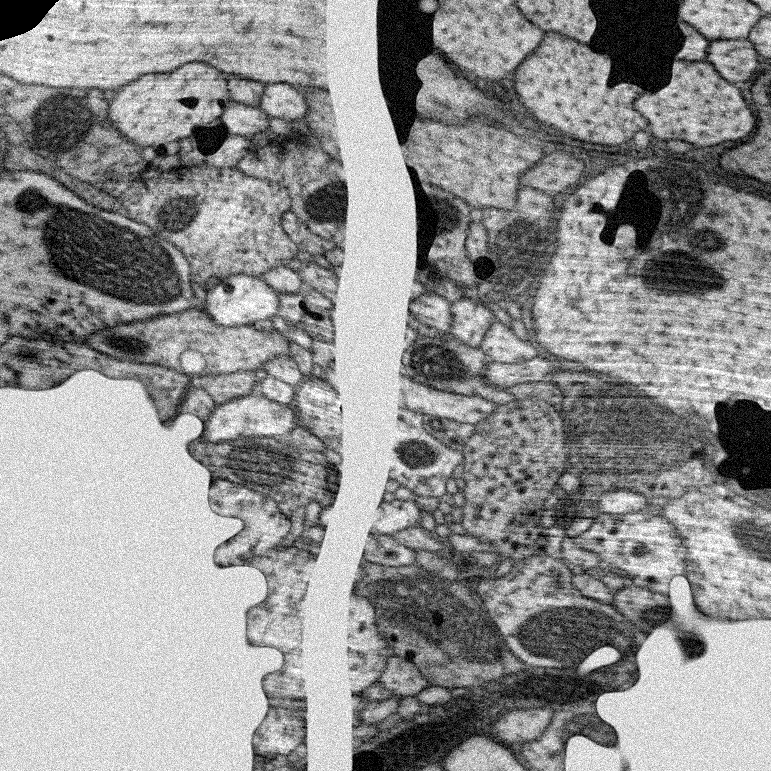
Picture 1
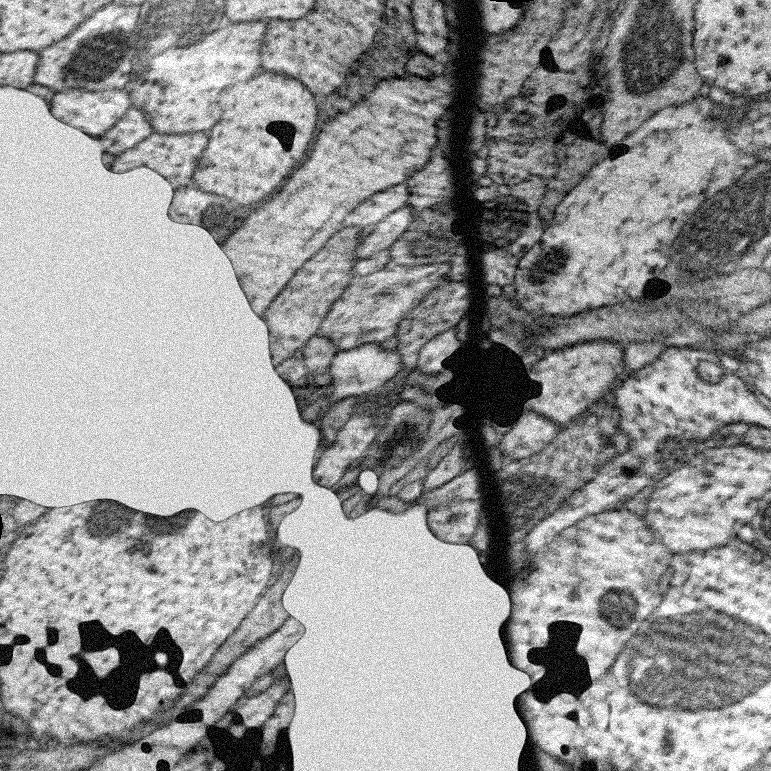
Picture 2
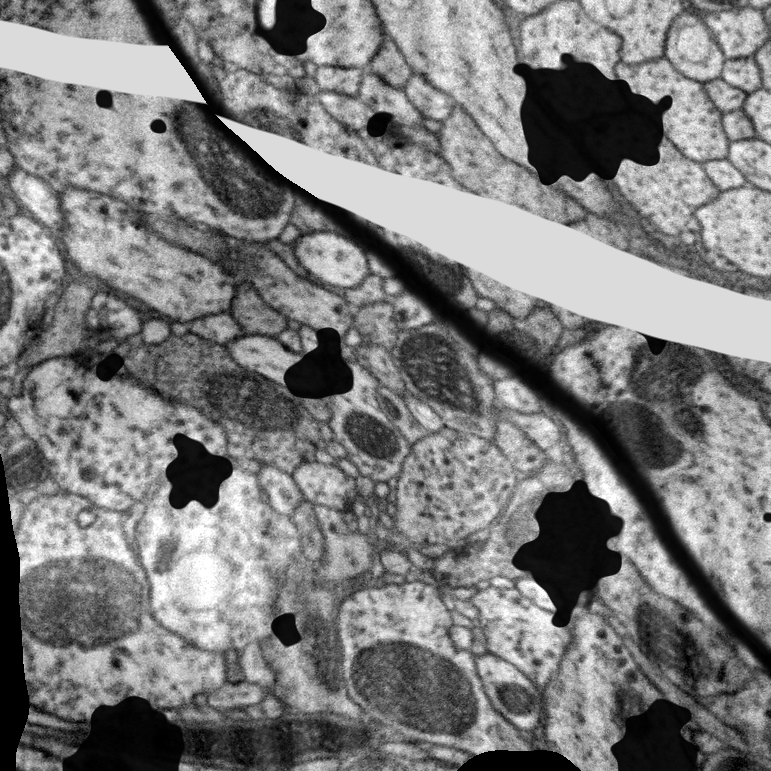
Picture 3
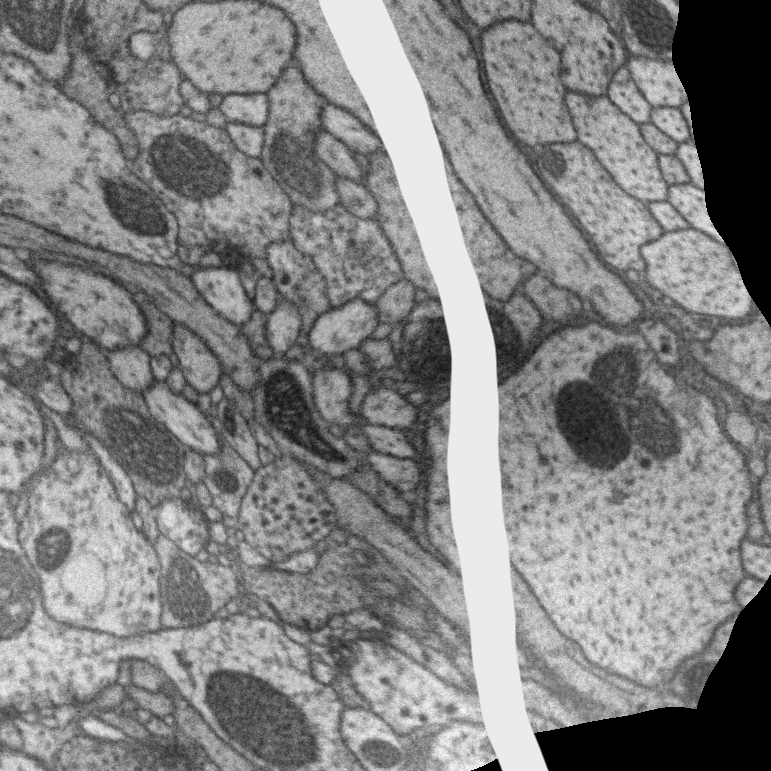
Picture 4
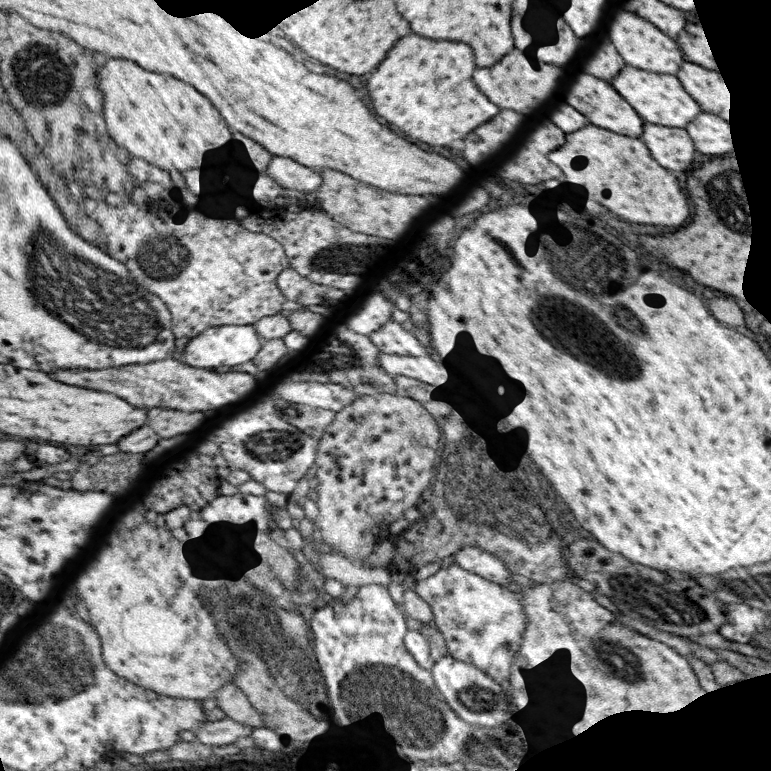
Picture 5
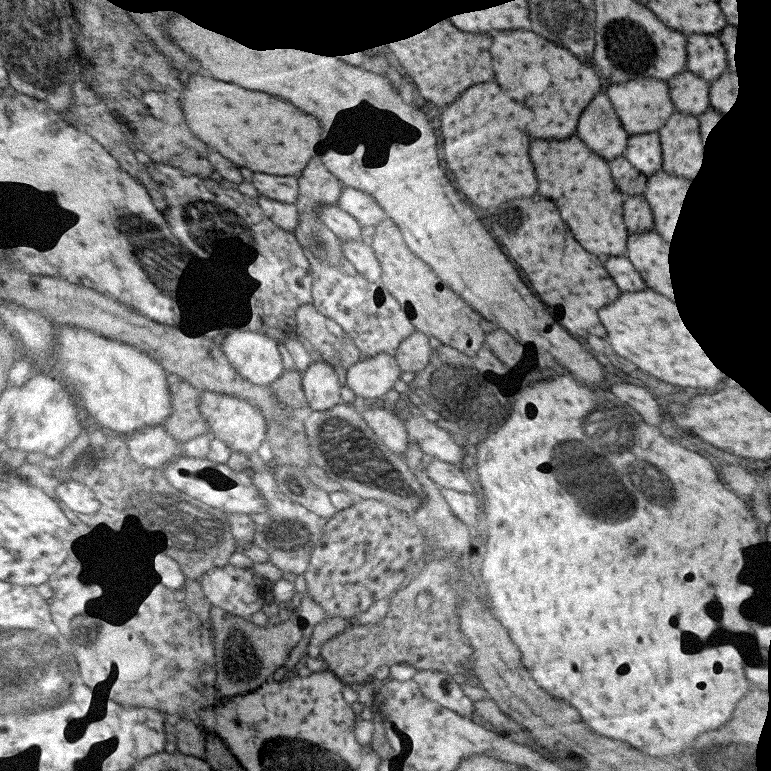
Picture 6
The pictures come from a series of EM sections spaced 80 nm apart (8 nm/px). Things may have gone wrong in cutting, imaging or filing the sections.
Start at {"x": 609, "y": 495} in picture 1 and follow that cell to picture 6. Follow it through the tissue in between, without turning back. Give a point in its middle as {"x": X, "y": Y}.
{"x": 442, "y": 689}

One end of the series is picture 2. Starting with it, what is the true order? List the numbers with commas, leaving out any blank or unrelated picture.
2, 4, 6, 3, 5, 1

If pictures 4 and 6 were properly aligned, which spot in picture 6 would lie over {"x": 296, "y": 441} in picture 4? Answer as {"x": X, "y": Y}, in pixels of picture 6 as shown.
{"x": 372, "y": 483}

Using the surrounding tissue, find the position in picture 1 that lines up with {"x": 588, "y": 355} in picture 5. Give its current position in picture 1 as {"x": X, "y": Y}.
{"x": 686, "y": 288}

